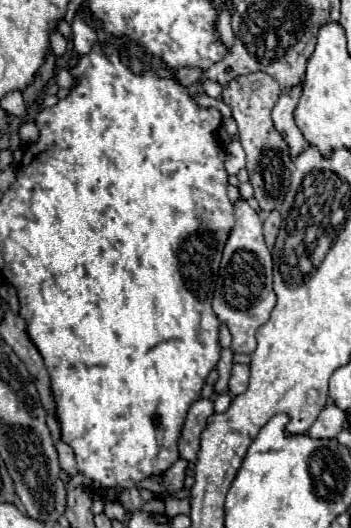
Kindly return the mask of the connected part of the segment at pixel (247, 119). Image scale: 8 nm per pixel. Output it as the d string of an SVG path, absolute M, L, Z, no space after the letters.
M253 72L245 76L237 76L231 80L221 94L221 100L231 108L233 118L239 128L239 142L247 154L247 172L249 182L255 190L255 200L259 202L263 212L271 212L279 206L289 188L289 178L293 172L293 160L289 154L289 146L285 138L275 130L271 120L271 110L281 96L281 86L265 72Z

